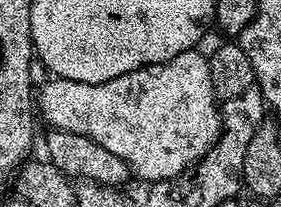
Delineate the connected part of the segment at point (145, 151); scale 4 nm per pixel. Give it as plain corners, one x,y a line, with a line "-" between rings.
198,49
186,50
181,52
181,56
177,56
168,62
161,64
153,64
152,66
142,66
139,70
134,70
128,74
117,76
108,82
101,84
85,84
77,80
65,80
64,78
52,77
51,82
47,82
43,87
38,87
37,90
37,110
48,123
48,127
56,130
64,130
65,132
77,132
86,138
92,138
97,144
101,144
101,148
109,148
109,152
113,152
113,156
121,156
121,160
125,160
128,167
136,174
144,178
147,184
152,182
162,182
164,178
175,178
178,174
182,174
188,166
196,163
199,159
205,156
205,152
213,145
216,138
221,133
221,102
215,92
215,85
213,84
213,76
211,75
211,64
206,53
199,54

